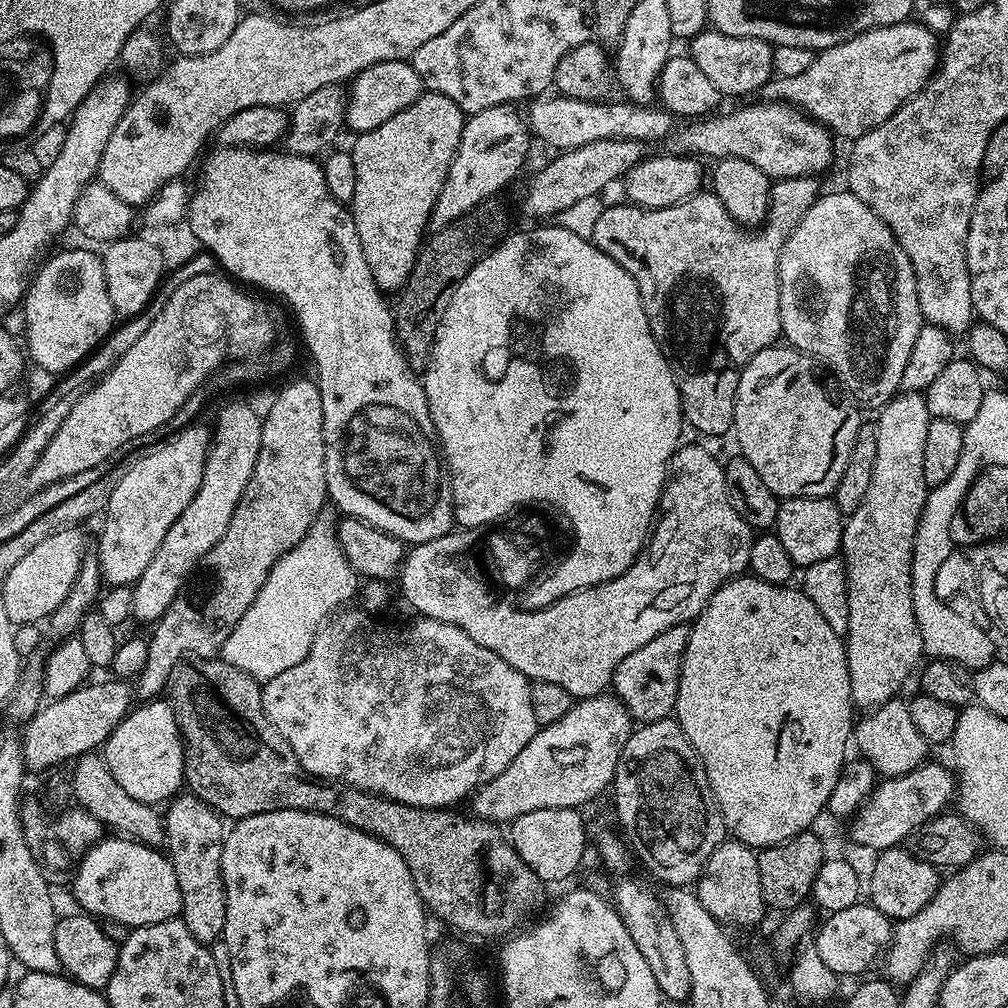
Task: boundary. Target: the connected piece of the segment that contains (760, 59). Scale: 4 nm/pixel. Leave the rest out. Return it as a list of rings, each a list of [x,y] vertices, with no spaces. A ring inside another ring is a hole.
[[[705,30],[692,37],[686,52],[706,73],[706,78],[710,78],[714,86],[718,86],[721,97],[728,98],[748,96],[751,92],[759,93],[764,85],[773,79],[772,49],[773,45],[758,38],[727,36],[715,30]]]

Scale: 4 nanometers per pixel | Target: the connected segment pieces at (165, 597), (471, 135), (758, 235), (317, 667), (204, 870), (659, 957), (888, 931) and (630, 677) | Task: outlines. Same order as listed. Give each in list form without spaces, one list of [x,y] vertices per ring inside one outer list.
[[[228,404],[216,416],[216,432],[211,437],[208,457],[204,460],[204,477],[202,486],[198,486],[198,494],[182,510],[178,522],[166,530],[166,538],[158,546],[154,558],[150,558],[150,566],[142,570],[136,583],[128,586],[112,586],[99,597],[98,610],[106,622],[114,626],[121,626],[131,618],[132,612],[140,620],[155,622],[170,605],[177,603],[176,595],[180,587],[188,580],[188,575],[196,568],[196,563],[203,561],[210,549],[216,545],[218,538],[226,534],[226,526],[230,526],[230,518],[234,518],[234,506],[238,506],[238,498],[242,498],[242,490],[246,490],[246,482],[250,482],[250,474],[254,474],[254,462],[258,462],[258,450],[262,442],[262,416],[255,412],[248,404]]]
[[[499,104],[481,112],[473,112],[465,119],[456,157],[452,159],[446,182],[438,194],[432,217],[428,220],[428,227],[432,232],[440,232],[463,221],[468,211],[471,213],[479,209],[488,202],[483,200],[488,200],[495,192],[502,191],[519,174],[520,167],[524,164],[524,155],[528,152],[530,125],[516,110],[515,107]]]
[[[799,176],[775,181],[771,185],[768,198],[768,219],[755,230],[742,228],[738,222],[734,222],[734,218],[730,218],[726,206],[722,206],[722,202],[711,190],[701,190],[688,200],[665,208],[639,208],[638,205],[631,202],[623,202],[624,204],[612,204],[597,214],[596,221],[592,224],[592,232],[590,231],[592,244],[598,246],[598,250],[602,250],[602,254],[614,258],[614,262],[618,262],[618,266],[622,266],[622,270],[626,270],[626,274],[630,274],[630,278],[634,278],[634,282],[638,286],[638,294],[642,298],[642,306],[646,310],[646,318],[650,322],[650,330],[676,379],[680,395],[680,409],[684,411],[684,418],[689,429],[697,428],[704,436],[720,436],[723,432],[731,433],[740,372],[746,366],[746,362],[750,362],[750,358],[754,358],[754,354],[758,354],[763,348],[773,347],[781,339],[778,262],[786,238],[790,238],[794,226],[798,226],[798,222],[802,220],[806,210],[810,210],[810,206],[814,206],[816,199],[822,195],[822,187],[820,188],[818,181],[816,176]]]
[[[345,607],[337,611],[317,632],[306,658],[298,662],[298,666],[290,666],[290,670],[282,670],[274,678],[263,681],[260,693],[262,706],[260,707],[275,724],[277,730],[290,742],[290,750],[298,758],[298,762],[308,771],[308,775],[322,780],[330,780],[342,784],[349,784],[358,790],[373,792],[379,796],[390,798],[394,802],[402,802],[406,806],[419,808],[447,808],[459,800],[467,801],[486,782],[496,780],[530,738],[534,738],[538,727],[534,718],[534,706],[530,706],[530,690],[532,684],[528,677],[523,676],[510,662],[502,662],[498,654],[478,646],[470,634],[458,630],[458,626],[450,626],[450,622],[438,622],[427,618],[412,618],[409,624],[375,624],[373,617],[359,607]]]
[[[191,794],[177,795],[167,808],[168,812],[163,813],[164,842],[182,894],[179,919],[186,922],[186,930],[198,942],[211,946],[223,937],[226,926],[226,890],[222,878],[226,824],[215,808]]]
[[[632,876],[618,881],[612,888],[612,896],[616,912],[622,918],[626,930],[630,930],[630,938],[634,938],[634,946],[638,946],[642,958],[646,958],[650,971],[654,973],[654,982],[658,982],[661,997],[665,1001],[687,1001],[692,994],[690,966],[686,962],[686,950],[682,950],[682,942],[674,930],[674,922],[670,922],[670,914],[663,899],[658,892],[656,896],[650,885],[643,884]]]
[[[871,902],[846,906],[846,910],[827,913],[823,919],[821,924],[819,921],[814,943],[818,957],[822,958],[822,962],[837,978],[856,976],[859,972],[866,971],[875,960],[877,963],[881,959],[882,953],[892,942],[893,921],[889,920],[886,914],[879,912]]]
[[[675,624],[662,630],[658,638],[650,638],[646,646],[622,658],[622,662],[618,662],[618,666],[612,671],[611,691],[626,706],[633,721],[640,724],[653,724],[659,720],[667,720],[673,715],[682,658],[686,654],[688,630],[688,624]]]

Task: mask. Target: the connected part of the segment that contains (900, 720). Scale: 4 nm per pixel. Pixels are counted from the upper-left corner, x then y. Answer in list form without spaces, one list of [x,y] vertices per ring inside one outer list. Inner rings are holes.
[[[903,699],[886,702],[861,716],[864,717],[861,720],[859,717],[854,724],[854,744],[860,747],[864,755],[861,757],[881,777],[901,776],[925,763],[927,756],[924,755],[930,752],[930,745],[922,738],[922,734],[918,734],[918,726],[914,726],[908,705]]]

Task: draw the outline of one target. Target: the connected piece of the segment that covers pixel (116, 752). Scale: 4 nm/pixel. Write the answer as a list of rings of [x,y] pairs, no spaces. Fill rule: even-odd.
[[[153,698],[139,706],[141,708],[133,707],[109,734],[102,745],[102,755],[110,774],[114,774],[114,782],[118,782],[130,798],[160,806],[185,787],[184,739],[180,736],[176,712],[167,699]]]

